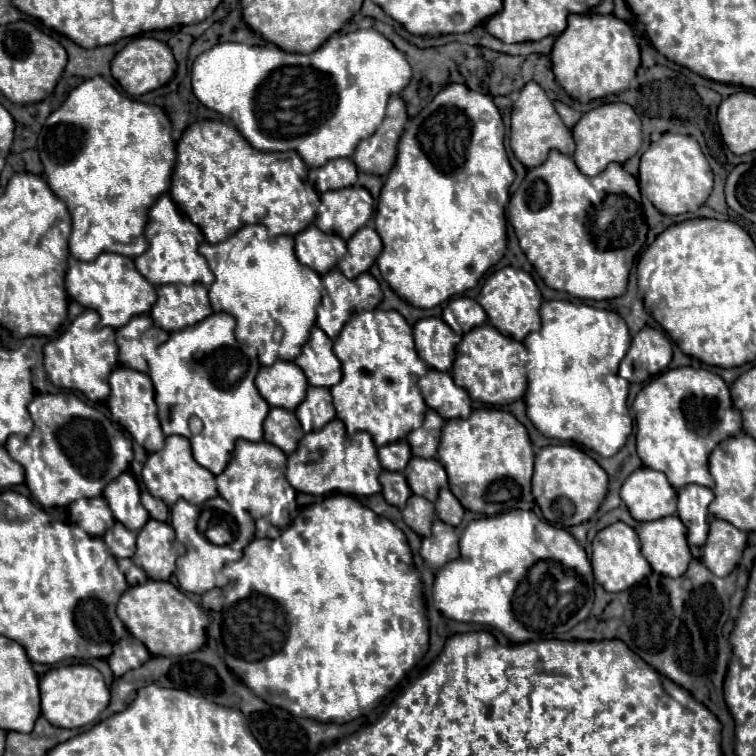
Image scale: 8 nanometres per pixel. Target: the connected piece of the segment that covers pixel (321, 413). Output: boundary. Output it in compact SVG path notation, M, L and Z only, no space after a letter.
M310 386L304 402L296 408L296 416L298 416L304 432L320 430L324 424L334 420L336 410L334 410L334 404L332 404L330 390Z

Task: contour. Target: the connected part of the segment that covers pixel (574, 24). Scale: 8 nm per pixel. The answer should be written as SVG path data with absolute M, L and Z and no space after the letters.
M572 14L568 16L568 28L556 38L550 58L558 84L586 104L628 88L640 66L640 48L628 22L614 14Z

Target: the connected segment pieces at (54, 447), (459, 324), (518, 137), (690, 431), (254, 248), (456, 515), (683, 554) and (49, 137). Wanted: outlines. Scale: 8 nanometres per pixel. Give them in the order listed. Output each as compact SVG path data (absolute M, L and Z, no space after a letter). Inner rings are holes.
M60 392L60 394L38 394L30 406L30 416L34 420L34 430L28 438L20 438L20 436L10 436L10 440L6 442L6 450L10 452L10 456L20 462L24 466L26 472L26 486L30 488L32 496L44 506L44 508L52 508L52 506L68 506L70 502L78 500L78 498L92 498L92 496L100 496L104 486L108 482L112 482L116 476L120 476L124 470L130 468L132 462L132 442L98 410L94 410L92 406L88 406L86 402L78 400L78 396L70 394L70 392ZM36 452L36 456L32 454L32 472L28 472L28 454ZM34 458L38 458L42 462L42 466L36 470L34 468ZM100 458L112 458L112 472L104 472Z
M459 296L450 300L443 310L442 319L457 334L464 335L486 322L486 312L476 300Z
M528 82L520 90L520 98L512 106L512 132L510 132L510 148L514 156L526 166L534 168L540 166L550 150L560 150L562 154L572 154L574 152L574 140L572 140L572 130L562 124L560 116L554 110L552 100L546 96L546 92L536 84Z
M684 366L654 376L632 404L636 416L636 449L644 466L664 472L676 490L688 484L714 488L708 472L708 456L720 440L742 432L742 418L730 402L726 382L706 368ZM706 410L710 420L706 420Z
M246 224L236 234L218 244L204 242L200 246L200 254L206 258L214 274L214 282L208 290L212 310L228 312L234 316L238 340L258 350L262 366L272 366L276 360L296 360L300 348L308 340L310 328L316 322L316 306L320 304L322 298L321 276L296 260L292 240L294 240L292 236L270 238L262 224Z
M448 488L440 490L438 500L434 502L434 506L436 506L436 516L438 516L442 522L446 522L446 524L450 524L450 526L458 526L458 524L462 522L464 508L462 508L462 504L452 496L452 492L450 492Z
M676 514L642 522L638 538L653 572L672 578L680 578L686 572L692 554L686 542L686 528Z
M94 76L78 84L60 104L60 108L46 118L46 124L36 140L36 150L44 166L48 186L66 202L70 210L70 254L74 258L94 260L100 252L116 252L136 258L148 248L144 236L148 210L160 194L168 192L176 162L176 146L170 132L172 124L160 106L144 104L120 94L102 76Z

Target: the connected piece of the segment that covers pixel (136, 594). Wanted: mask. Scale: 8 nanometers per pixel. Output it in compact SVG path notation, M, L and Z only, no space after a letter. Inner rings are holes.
M148 580L146 584L130 586L122 594L116 612L132 636L136 636L154 656L190 654L200 650L206 642L208 614L170 582Z

